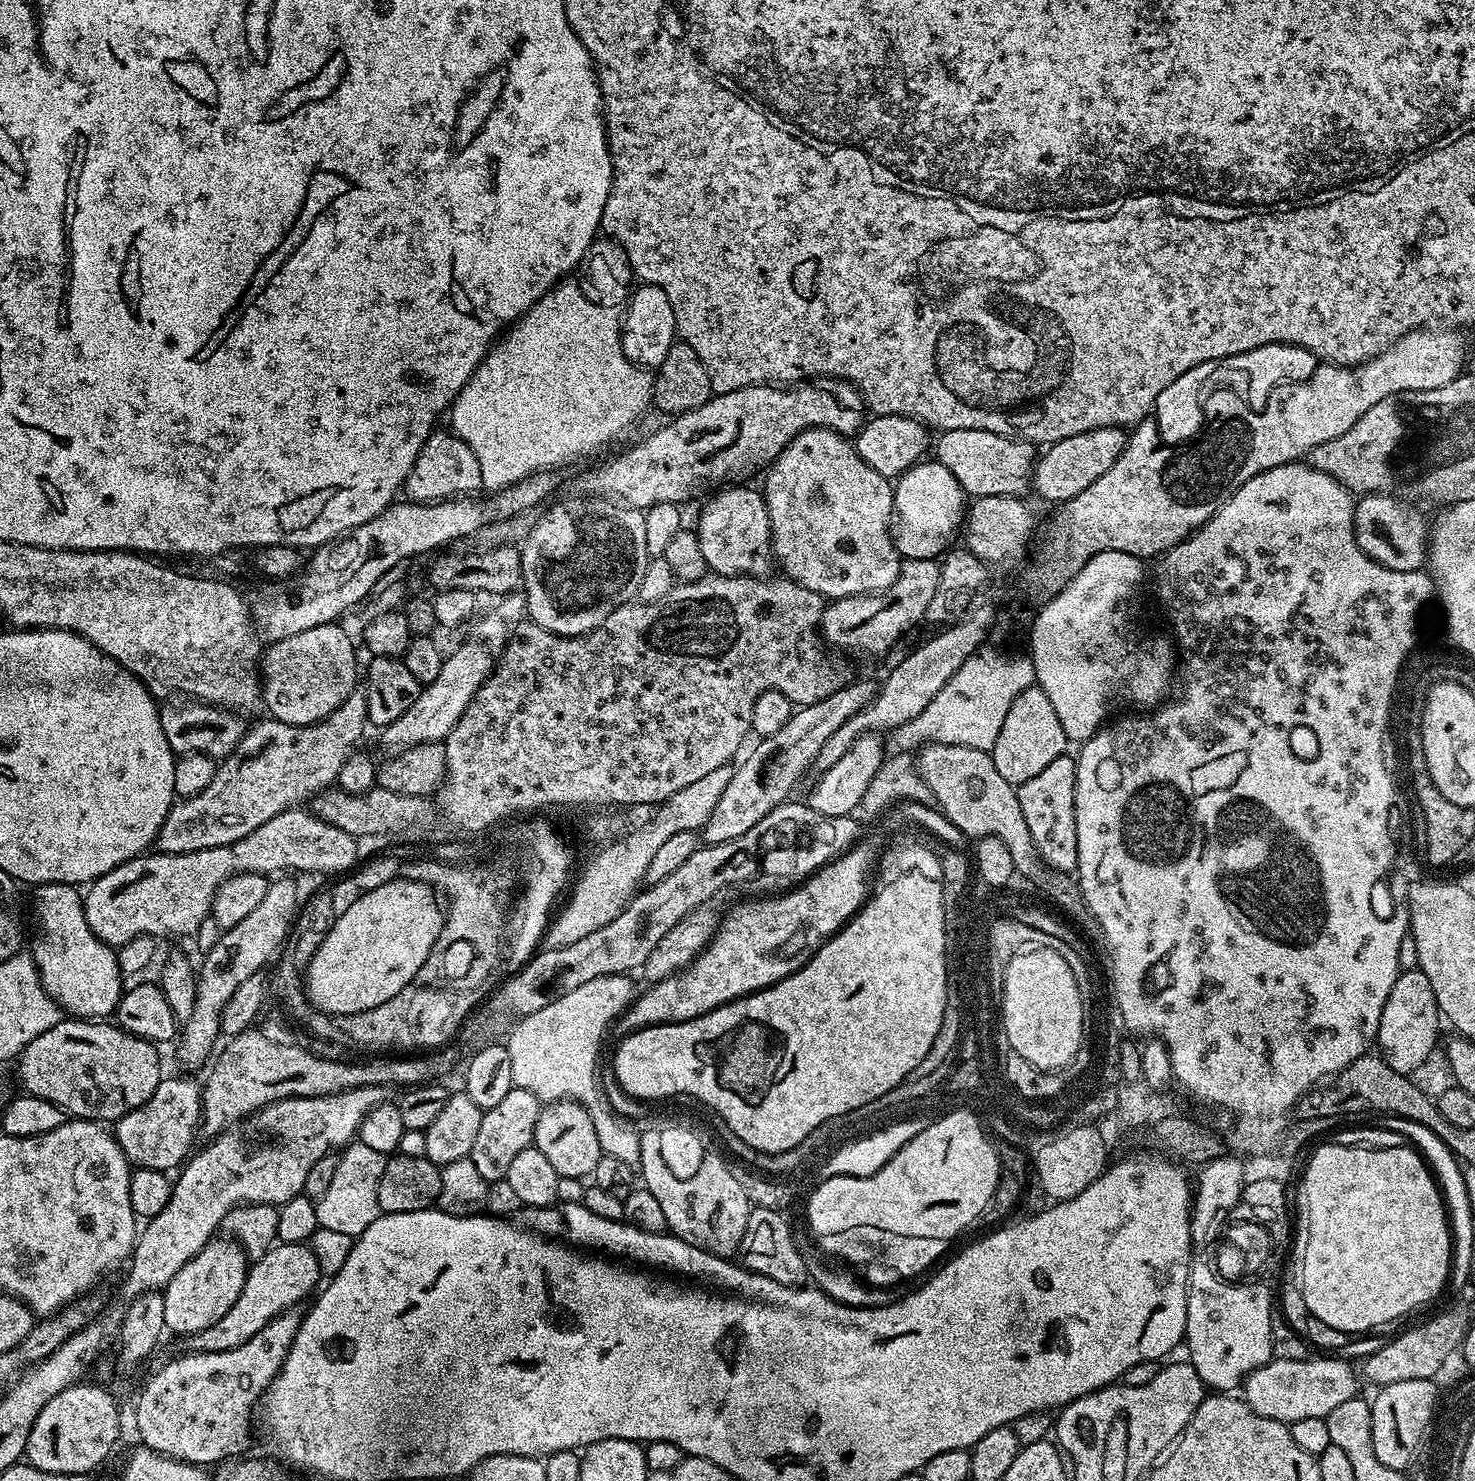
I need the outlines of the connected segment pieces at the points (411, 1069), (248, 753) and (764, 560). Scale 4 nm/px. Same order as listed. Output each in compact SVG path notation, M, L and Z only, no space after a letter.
M256 1031L239 1032L231 1037L228 1045L219 1049L220 1057L218 1052L211 1061L212 1069L208 1077L202 1080L200 1094L202 1132L205 1132L205 1137L211 1138L222 1129L229 1128L235 1120L291 1096L325 1096L362 1086L427 1084L439 1077L436 1075L444 1068L440 1060L416 1060L420 1058L372 1058L369 1064L347 1064L344 1060L315 1056L296 1044L283 1044L280 1040L271 1040L264 1032Z
M366 691L351 692L326 718L317 724L287 724L263 718L249 727L236 749L216 766L214 778L198 794L177 799L166 814L154 841L166 854L190 854L207 848L221 848L246 838L274 814L303 805L325 788L337 783L342 770L368 724Z
M724 488L717 496L708 500L708 505L700 512L700 521L694 531L702 558L706 558L709 569L718 576L758 576L767 577L774 568L772 551L772 527L768 508L763 495L752 488Z

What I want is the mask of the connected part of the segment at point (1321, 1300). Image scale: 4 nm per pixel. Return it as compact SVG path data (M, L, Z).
M1324 1144L1320 1152L1312 1156L1308 1169L1304 1172L1302 1190L1306 1194L1306 1206L1310 1206L1310 1242L1306 1242L1306 1258L1302 1262L1302 1294L1306 1294L1306 1310L1314 1314L1325 1329L1336 1332L1358 1332L1368 1334L1368 1324L1379 1324L1383 1329L1391 1320L1428 1304L1450 1280L1452 1262L1452 1234L1444 1198L1438 1187L1437 1179L1416 1148L1384 1148L1381 1152L1359 1152L1352 1144Z

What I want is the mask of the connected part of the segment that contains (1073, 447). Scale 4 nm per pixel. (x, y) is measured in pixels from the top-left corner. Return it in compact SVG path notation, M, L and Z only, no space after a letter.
M1123 427L1095 428L1082 434L1074 434L1070 438L1062 438L1058 442L1047 445L1037 455L1036 463L1032 465L1031 487L1044 500L1063 502L1082 494L1090 482L1098 482L1106 470L1118 462L1120 451L1126 443L1126 432Z

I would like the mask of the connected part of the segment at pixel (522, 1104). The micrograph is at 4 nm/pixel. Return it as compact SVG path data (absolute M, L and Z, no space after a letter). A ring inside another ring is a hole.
M513 1086L510 1094L498 1102L498 1106L487 1109L482 1118L482 1126L478 1130L478 1139L474 1142L471 1160L474 1162L478 1174L486 1182L502 1180L510 1170L510 1161L521 1150L533 1147L534 1126L542 1107L540 1101L530 1090L522 1090Z

